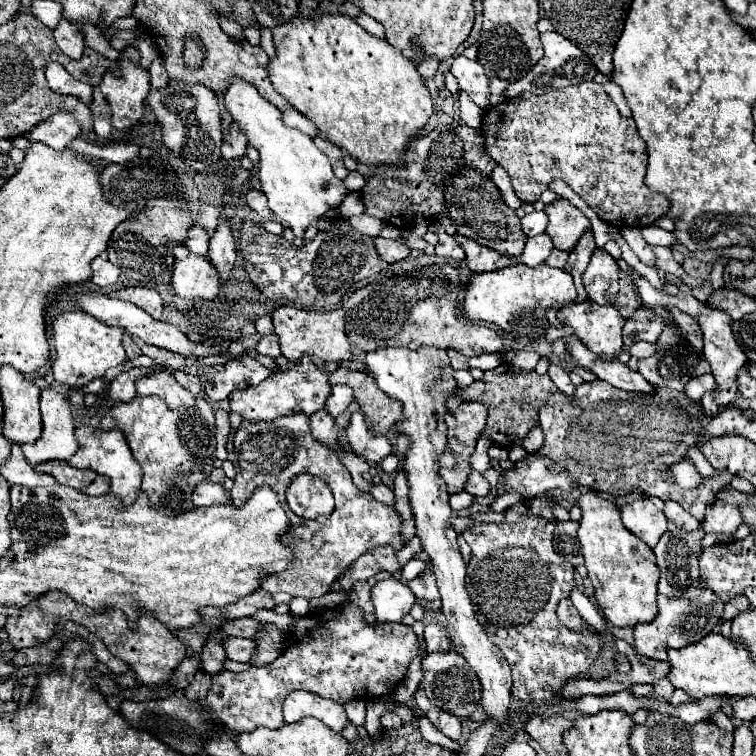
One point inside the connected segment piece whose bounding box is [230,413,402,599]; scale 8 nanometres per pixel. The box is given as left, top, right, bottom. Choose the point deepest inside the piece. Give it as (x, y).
(270, 453)

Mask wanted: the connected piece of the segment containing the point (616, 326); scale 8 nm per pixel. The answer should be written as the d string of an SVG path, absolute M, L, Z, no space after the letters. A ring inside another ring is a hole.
M589 299L584 303L568 303L560 311L560 321L564 325L570 325L574 329L574 335L582 339L582 343L602 359L614 357L622 349L622 327L626 321L612 305L596 305L596 303L590 303Z

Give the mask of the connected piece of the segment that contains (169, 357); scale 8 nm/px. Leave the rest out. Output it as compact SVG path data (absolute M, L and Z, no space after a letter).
M134 339L134 343L142 349L144 355L154 359L158 365L164 365L168 369L182 369L186 365L186 357L182 357L178 353L172 353L172 351L166 351L166 349L158 349L154 345L146 345L140 339Z

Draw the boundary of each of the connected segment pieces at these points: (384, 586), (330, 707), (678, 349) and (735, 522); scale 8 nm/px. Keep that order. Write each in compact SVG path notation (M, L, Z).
M390 577L386 581L378 581L372 587L372 603L376 607L378 621L396 623L410 611L416 599L408 585Z
M292 691L284 701L284 721L298 723L304 717L316 717L336 733L340 733L348 723L344 705L318 697L314 693Z
M666 325L656 343L656 353L638 361L638 373L642 373L644 379L656 387L684 391L688 379L694 377L694 363L698 361L698 355L670 325Z
M718 499L706 509L702 529L704 529L704 533L726 533L726 535L730 535L738 529L740 523L742 523L740 507L728 505L728 503Z

